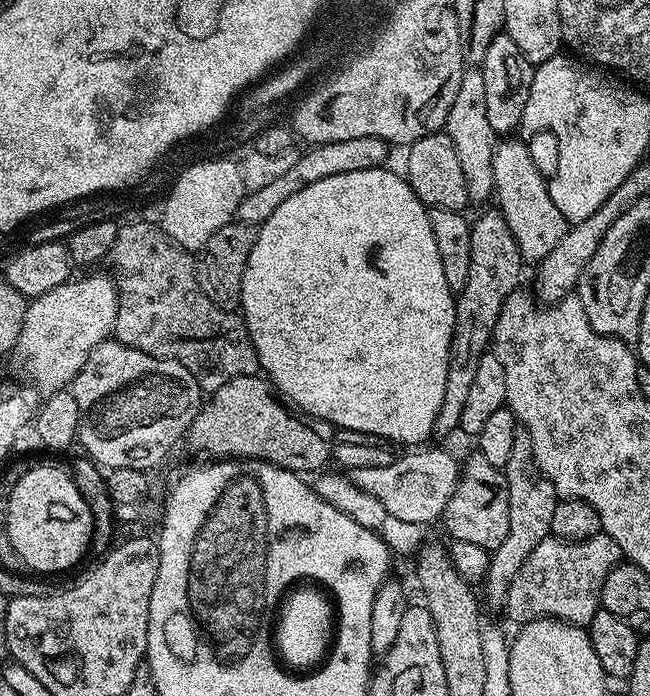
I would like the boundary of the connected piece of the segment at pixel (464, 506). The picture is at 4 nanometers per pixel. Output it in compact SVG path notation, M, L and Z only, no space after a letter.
M479 454L463 461L460 480L450 502L446 502L443 524L453 541L474 542L474 546L489 550L502 546L502 538L506 538L506 530L510 530L510 494L503 471L490 466Z

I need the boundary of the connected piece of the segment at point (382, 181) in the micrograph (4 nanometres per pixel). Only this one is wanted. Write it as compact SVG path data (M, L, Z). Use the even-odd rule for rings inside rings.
M381 166L322 178L298 190L298 194L286 198L286 202L282 202L282 206L278 206L278 210L274 210L274 214L270 214L270 218L259 225L254 250L250 250L242 278L239 311L248 327L252 349L258 354L263 375L272 381L281 397L291 401L299 411L328 420L337 429L363 432L365 436L375 436L384 442L397 440L400 444L408 444L404 446L423 445L423 440L435 433L438 410L442 410L442 398L446 394L456 296L442 271L442 258L438 254L438 242L434 242L434 230L430 230L428 214L429 209L416 197L407 179L401 173L399 176L391 172L388 166Z

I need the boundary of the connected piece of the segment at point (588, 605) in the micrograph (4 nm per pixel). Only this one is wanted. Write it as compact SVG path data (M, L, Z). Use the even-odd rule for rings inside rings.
M602 530L594 538L582 542L566 542L555 538L543 540L538 546L534 546L534 554L526 558L522 570L518 570L518 578L514 578L508 591L506 613L508 612L510 619L520 620L519 622L550 616L554 620L564 620L567 624L587 626L602 607L600 595L610 570L621 563L621 560L618 542L614 542L614 538L610 538Z

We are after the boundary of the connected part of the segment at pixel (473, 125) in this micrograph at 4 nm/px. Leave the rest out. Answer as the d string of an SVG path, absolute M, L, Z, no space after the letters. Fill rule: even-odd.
M472 66L465 71L462 86L458 90L458 98L454 98L454 106L450 106L446 131L448 137L454 142L458 162L462 165L462 175L466 178L469 201L473 205L491 201L496 190L494 154L498 137L494 130L490 130L490 122L486 118L486 82L482 82L479 67Z

